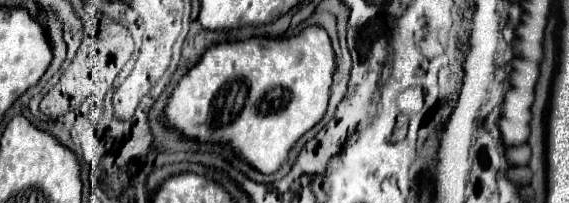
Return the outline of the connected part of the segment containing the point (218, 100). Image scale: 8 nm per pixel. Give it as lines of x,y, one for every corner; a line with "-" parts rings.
309,26
295,38
215,44
173,90
163,124
183,138
225,142
247,164
263,174
273,174
287,160
291,146
323,118
333,68
331,40
319,26

